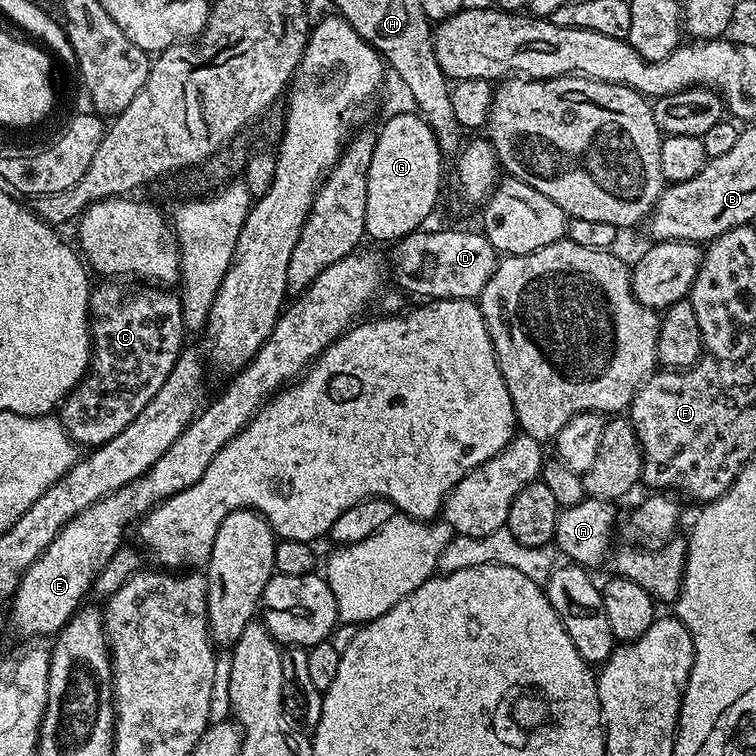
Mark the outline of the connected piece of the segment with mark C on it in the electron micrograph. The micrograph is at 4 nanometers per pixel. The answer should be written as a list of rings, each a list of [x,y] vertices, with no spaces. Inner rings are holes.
[[[100,282],[91,289],[88,298],[88,326],[92,329],[92,358],[84,379],[69,394],[67,400],[58,409],[58,419],[66,429],[70,439],[77,445],[88,444],[89,449],[99,448],[101,444],[110,442],[142,410],[146,410],[146,402],[162,390],[162,382],[174,370],[174,362],[185,347],[186,329],[183,324],[183,306],[181,297],[164,286],[136,286],[131,288],[128,282]]]

